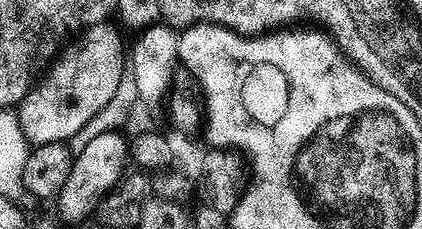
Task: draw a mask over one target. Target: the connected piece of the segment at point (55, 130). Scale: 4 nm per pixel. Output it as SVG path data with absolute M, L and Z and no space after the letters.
M100 21L98 25L90 25L80 35L74 36L21 100L16 115L30 146L68 142L68 137L82 132L88 121L110 102L127 64L127 41L125 45L121 38L122 30L114 25L109 21Z

